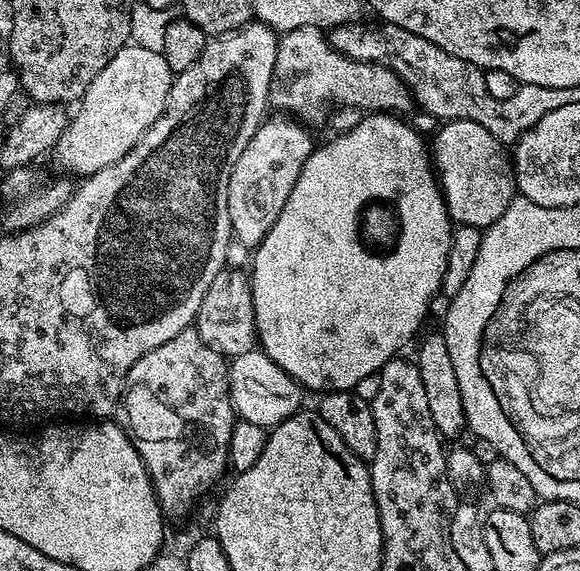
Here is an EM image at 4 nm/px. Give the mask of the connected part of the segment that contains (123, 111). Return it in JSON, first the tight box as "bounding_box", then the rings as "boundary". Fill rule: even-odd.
{"bounding_box":[51,42,174,178],"boundary":[[[132,42],[126,44],[99,70],[95,82],[87,86],[79,101],[81,109],[70,115],[68,126],[53,147],[51,159],[65,171],[62,173],[73,178],[93,176],[119,162],[163,114],[174,75],[161,52],[143,50],[143,46]]]}

